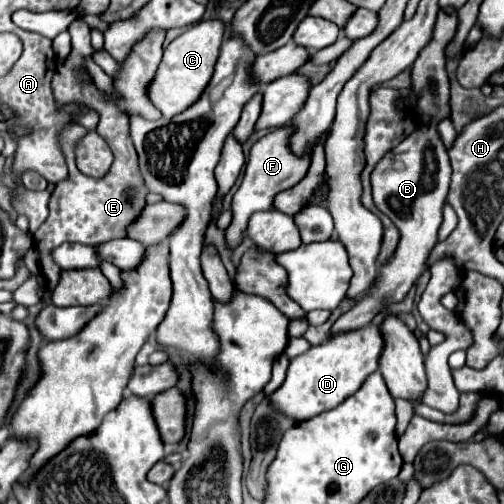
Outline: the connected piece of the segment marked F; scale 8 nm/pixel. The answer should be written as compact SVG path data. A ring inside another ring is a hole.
M280 127L280 129L272 131L270 135L262 137L260 141L256 141L252 145L242 185L238 187L238 191L234 193L234 199L232 199L232 223L226 229L226 247L228 249L236 249L242 243L242 239L246 235L248 219L250 219L252 213L274 209L274 197L276 197L276 193L294 187L304 177L304 173L308 171L310 157L308 155L306 157L296 157L288 149L290 135L292 135L292 131L288 127Z

